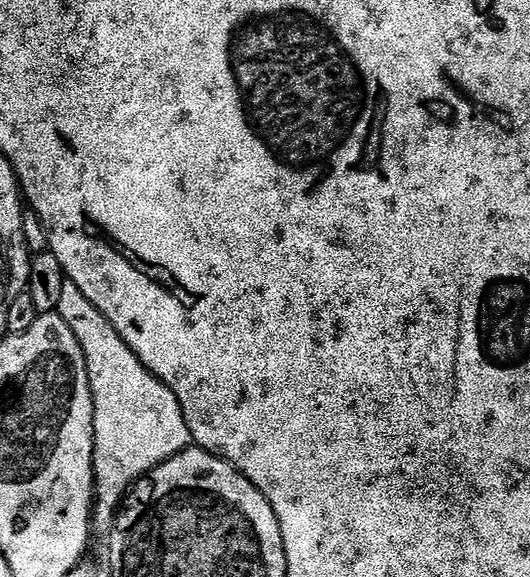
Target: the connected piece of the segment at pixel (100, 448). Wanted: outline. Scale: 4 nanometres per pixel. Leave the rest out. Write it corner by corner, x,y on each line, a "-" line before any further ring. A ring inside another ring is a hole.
65,283
56,312
74,330
86,358
90,390
94,402
94,528
97,533
111,533
116,517
133,484
152,472
171,456
177,456
192,444
184,411
178,398
126,346
118,330
78,290

